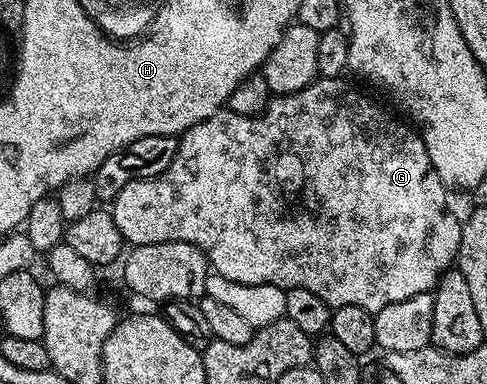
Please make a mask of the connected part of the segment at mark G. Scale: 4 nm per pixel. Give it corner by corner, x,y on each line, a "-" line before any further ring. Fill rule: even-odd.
344,76
340,77
322,77
310,80
306,89
297,89
294,93
285,93
282,97
274,96
266,105
265,109
259,115
248,117
239,113
230,111
220,111
211,115
209,118
203,119
202,122
195,123
190,129
184,130
180,134
177,143
177,153
173,156
173,161
169,166
157,174
155,177
148,179
138,179
132,181
127,187
123,187
123,191
119,193
117,198
111,203
111,212
115,223
121,231
122,238
130,246
150,245
151,243
163,243
164,241
186,241
191,243
197,249
200,249
206,262
211,266
212,272
223,275
227,279
231,279
235,283
267,283
268,285
278,285
281,289
306,289
307,291
315,291
315,295
319,295
319,299
323,299
330,307
339,305
354,305
355,307
363,307
369,313
378,313
383,307
387,307
391,303
399,303
403,299
411,299
411,295
419,295
420,293
428,293
436,290
441,284
442,276
449,272
451,266
457,260
457,248
461,242
462,218
457,218
457,213
453,210
453,205
449,202
450,186
445,184
440,175
433,170
431,159
427,155
427,147
425,141
421,138
420,132
412,124
406,123
404,120
396,121
379,102
373,97
368,97
361,89
356,89
352,85
352,80
345,81

